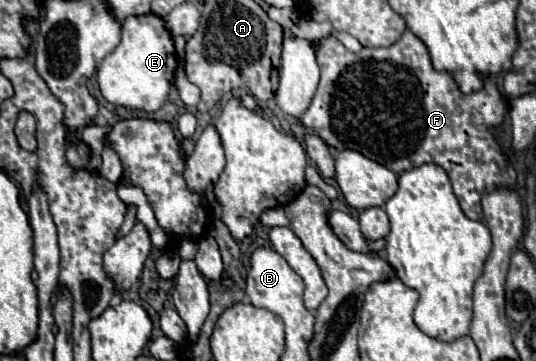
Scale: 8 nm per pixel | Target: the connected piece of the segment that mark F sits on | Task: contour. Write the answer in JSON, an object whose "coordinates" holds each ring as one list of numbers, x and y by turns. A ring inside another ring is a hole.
{"coordinates":[[405,29,395,45,383,49,363,47,361,53,351,53,335,37,329,37,317,49,317,65,321,67,321,81,301,121,315,129,327,145,335,147,337,151,355,149,397,175,423,163,441,165,453,183,453,191,463,213,475,221,483,219,479,205,483,193,495,189,497,185,515,187,515,169,497,141,507,103,503,101,493,77,487,77,487,91,481,89,469,95,461,93,451,73,433,69,425,43,409,29]]}

